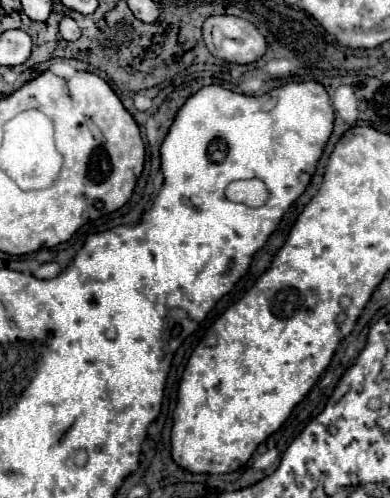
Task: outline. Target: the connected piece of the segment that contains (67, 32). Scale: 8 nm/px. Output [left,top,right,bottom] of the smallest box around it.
[59,16,81,40]

